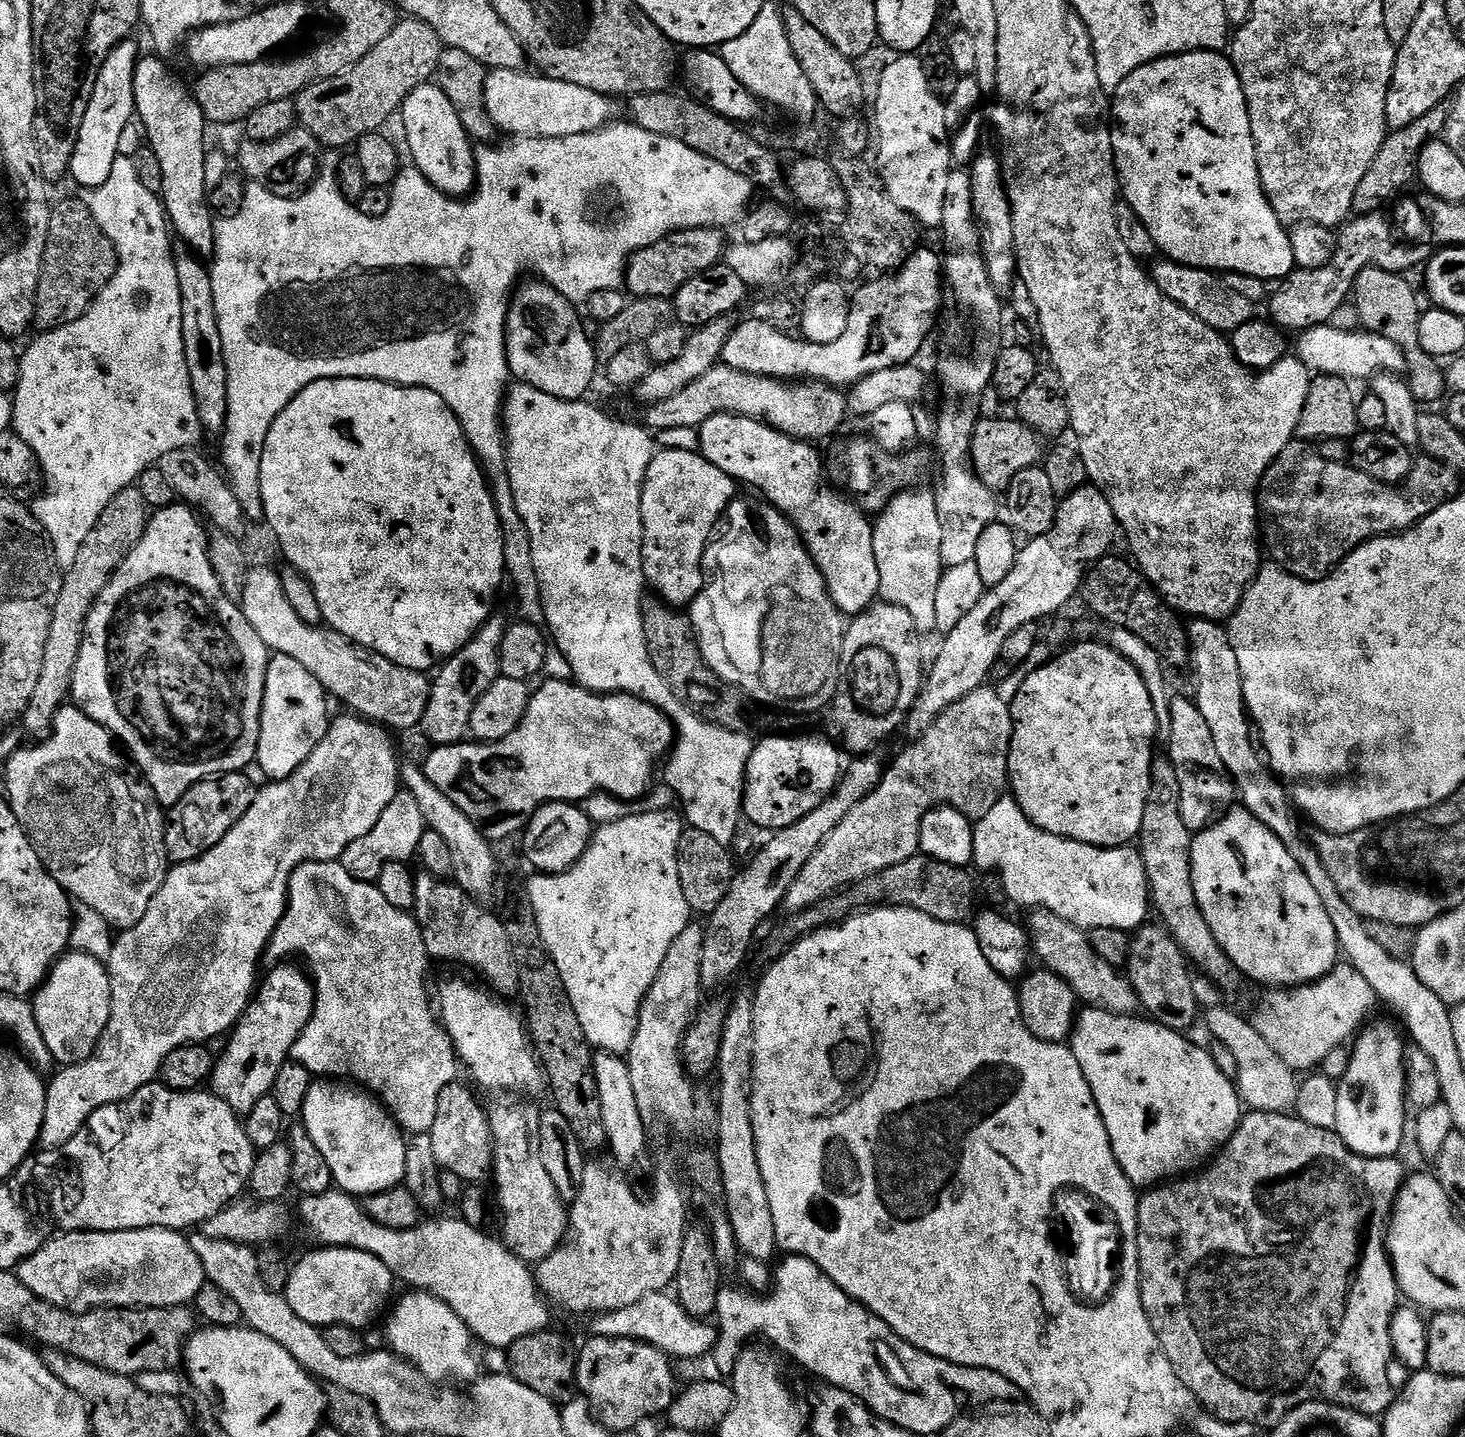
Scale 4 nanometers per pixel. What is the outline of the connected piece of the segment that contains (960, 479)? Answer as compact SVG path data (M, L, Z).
M948 404L936 421L934 443L940 447L940 460L944 463L944 488L935 489L934 495L938 522L942 525L942 562L945 568L963 566L965 562L974 560L974 550L978 550L978 537L982 530L998 520L997 493L977 478L970 463L977 419L977 413L967 412L962 405Z

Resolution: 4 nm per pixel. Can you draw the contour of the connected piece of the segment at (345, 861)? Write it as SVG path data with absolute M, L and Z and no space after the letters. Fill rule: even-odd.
M406 790L396 795L394 802L386 806L382 818L378 818L378 826L366 834L366 838L358 838L358 842L350 842L339 863L347 872L354 874L356 880L367 880L374 882L378 874L382 874L382 866L386 862L408 862L419 853L419 843L422 842L422 834L426 830L422 810L418 802Z

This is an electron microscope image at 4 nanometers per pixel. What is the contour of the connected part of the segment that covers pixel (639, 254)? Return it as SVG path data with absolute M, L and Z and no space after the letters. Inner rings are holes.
M684 228L638 250L630 257L628 269L624 271L627 291L636 298L675 297L678 289L686 286L690 278L723 261L726 239L722 233L720 228Z

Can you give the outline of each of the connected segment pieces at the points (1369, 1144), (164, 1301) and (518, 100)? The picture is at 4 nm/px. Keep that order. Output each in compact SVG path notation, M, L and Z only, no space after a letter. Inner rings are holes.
M1388 1024L1367 1028L1355 1039L1350 1067L1337 1083L1338 1118L1334 1130L1360 1156L1396 1156L1404 1138L1408 1110L1406 1044L1398 1028Z
M143 1228L142 1230L122 1230L121 1232L64 1232L52 1241L45 1243L30 1258L21 1262L18 1275L24 1285L38 1298L50 1302L59 1308L67 1308L70 1312L91 1312L94 1308L178 1308L188 1306L195 1301L198 1290L206 1282L204 1267L198 1254L192 1249L191 1239L183 1231L171 1228Z
M528 70L489 71L486 78L486 110L501 133L509 132L512 138L545 140L586 134L613 123L617 119L617 101L601 92L586 90L570 82L551 80L543 74L531 76Z

